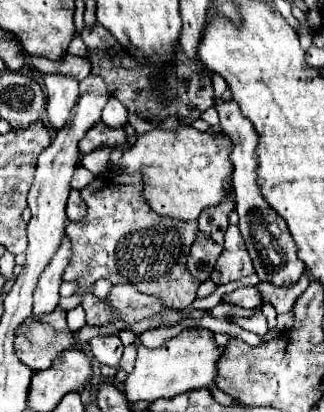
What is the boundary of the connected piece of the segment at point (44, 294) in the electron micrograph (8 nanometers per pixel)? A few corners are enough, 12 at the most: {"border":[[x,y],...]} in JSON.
{"border":[[65,236],[43,270],[33,316],[51,314],[59,302],[61,274],[71,254]]}

